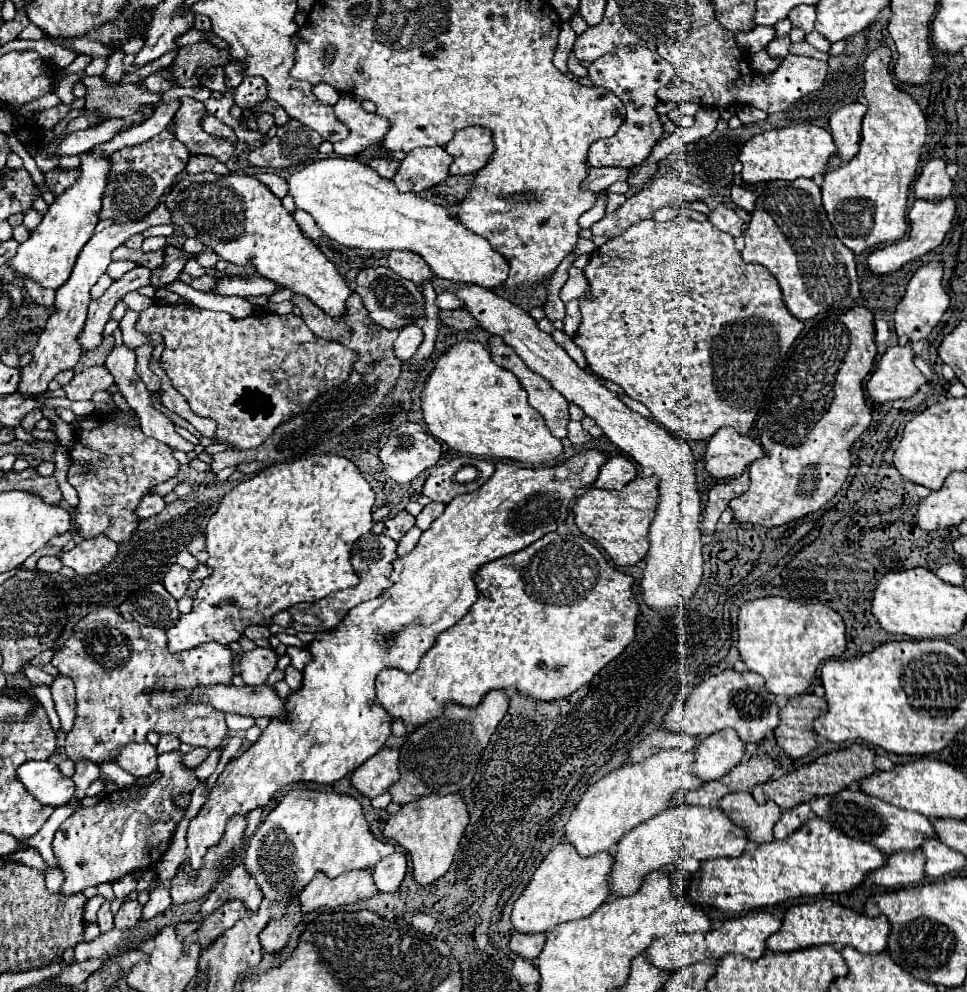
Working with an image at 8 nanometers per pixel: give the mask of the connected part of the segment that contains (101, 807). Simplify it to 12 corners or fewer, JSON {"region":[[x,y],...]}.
{"region":[[180,750],[110,792],[52,842],[62,896],[148,870],[198,786]]}

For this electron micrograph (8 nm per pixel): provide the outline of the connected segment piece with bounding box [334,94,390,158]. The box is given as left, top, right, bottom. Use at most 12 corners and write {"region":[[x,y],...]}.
{"region":[[344,94],[334,114],[350,130],[334,144],[344,158],[378,144],[388,120],[368,114]]}

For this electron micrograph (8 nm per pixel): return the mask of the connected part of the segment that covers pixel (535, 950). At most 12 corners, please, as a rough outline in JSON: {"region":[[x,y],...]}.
{"region":[[544,934],[510,936],[508,948],[534,960],[544,946]]}

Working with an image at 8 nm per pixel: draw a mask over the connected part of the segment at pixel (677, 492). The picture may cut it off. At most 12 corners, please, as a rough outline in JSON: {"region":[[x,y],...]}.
{"region":[[460,284],[480,328],[660,478],[642,600],[702,580],[700,496],[682,438],[628,410],[520,306]]}

